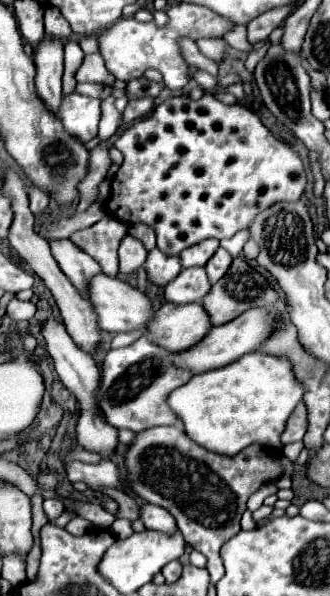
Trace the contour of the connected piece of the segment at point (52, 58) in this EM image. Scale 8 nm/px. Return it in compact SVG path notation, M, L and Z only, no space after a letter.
M47 36L45 40L41 40L41 44L37 44L33 60L37 66L37 76L35 76L37 94L60 118L59 107L63 98L63 42Z

